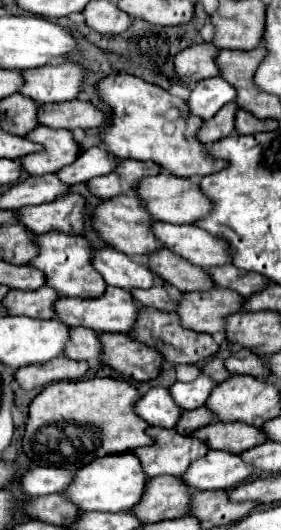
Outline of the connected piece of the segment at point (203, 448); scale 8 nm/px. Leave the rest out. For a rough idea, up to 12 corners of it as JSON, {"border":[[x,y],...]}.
{"border":[[148,427],[156,443],[132,451],[148,477],[182,477],[210,451],[176,429]]}

